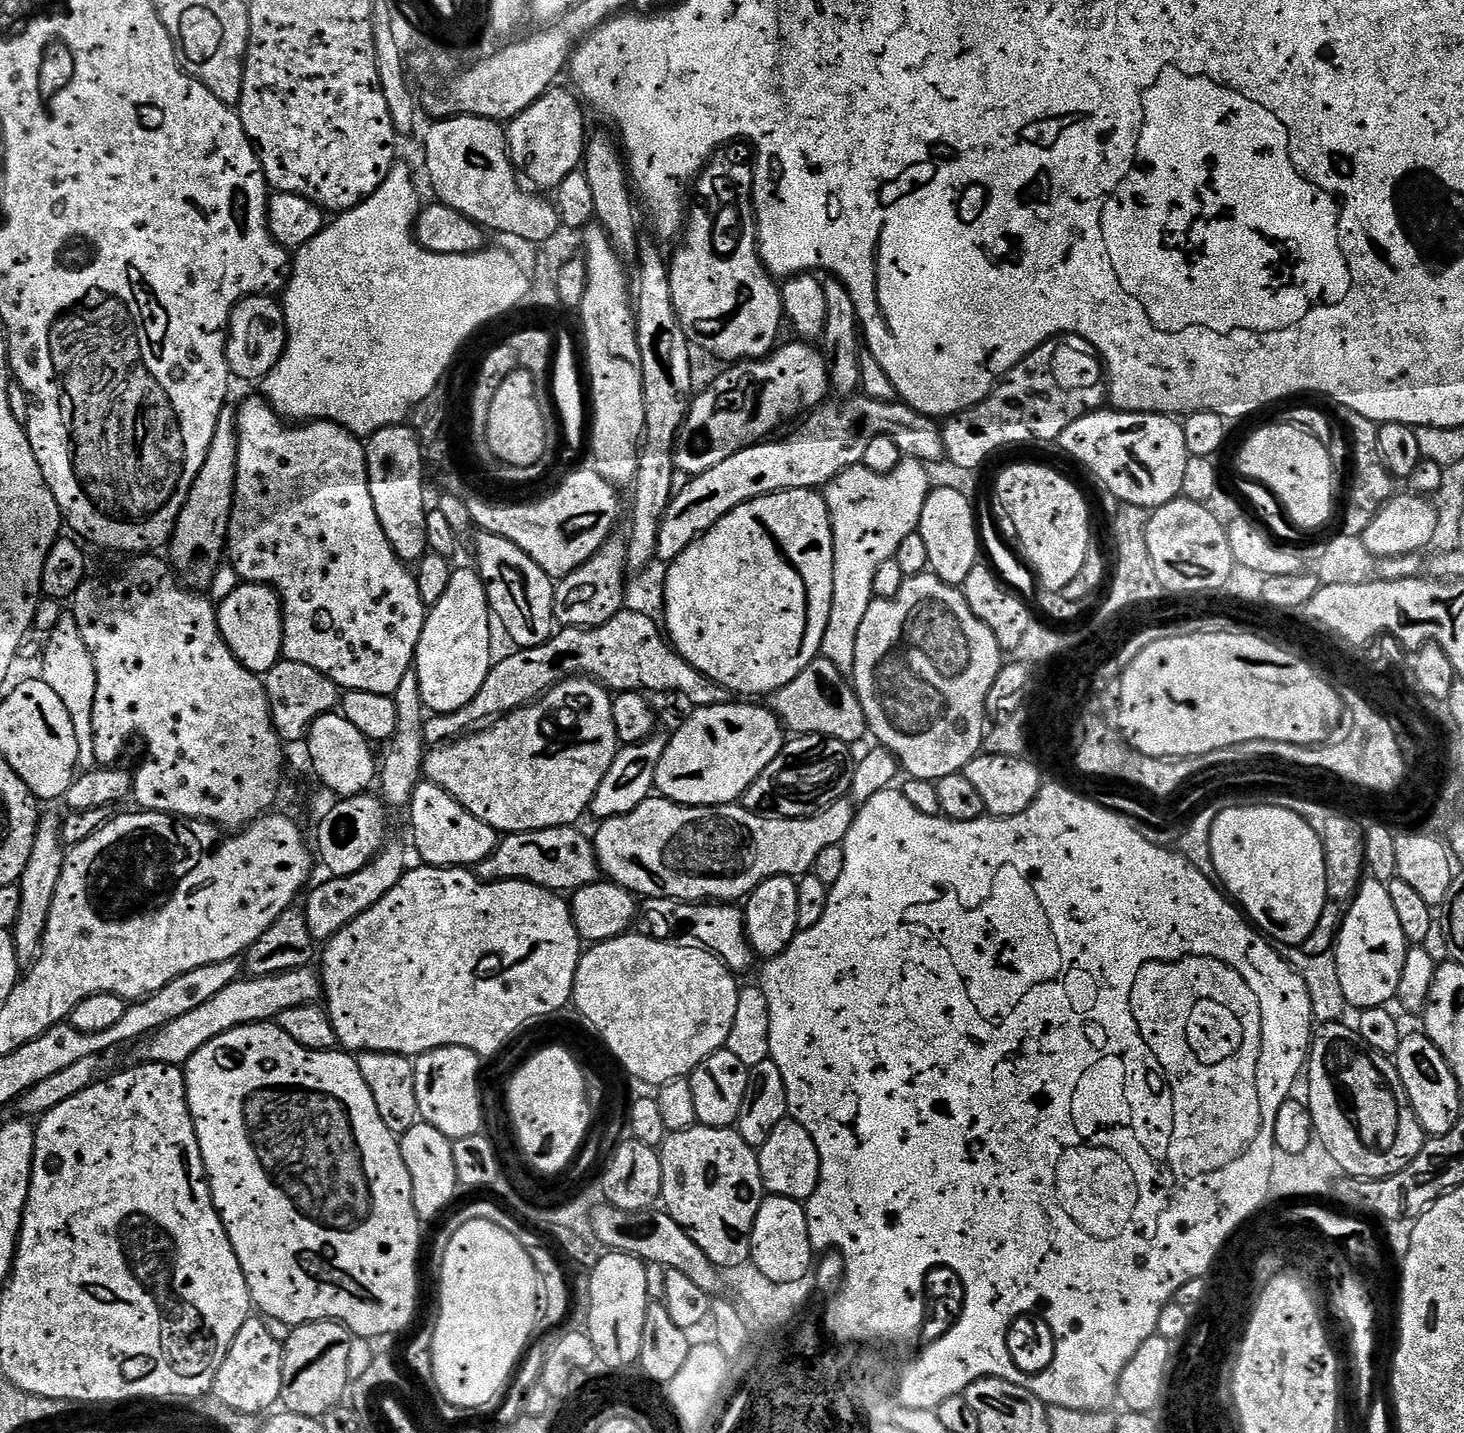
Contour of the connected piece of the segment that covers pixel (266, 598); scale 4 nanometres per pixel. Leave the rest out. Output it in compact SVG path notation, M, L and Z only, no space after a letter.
M237 583L225 600L219 601L218 626L226 646L246 670L263 674L282 659L284 651L284 606L280 594L267 584Z

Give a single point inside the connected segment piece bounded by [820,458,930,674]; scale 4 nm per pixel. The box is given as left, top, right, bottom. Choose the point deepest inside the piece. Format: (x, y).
(871, 514)

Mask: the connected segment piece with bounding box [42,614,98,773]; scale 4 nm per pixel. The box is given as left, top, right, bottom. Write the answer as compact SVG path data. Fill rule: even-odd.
M71 614L64 615L54 626L52 632L47 633L49 648L44 652L44 672L42 679L58 698L62 698L62 706L70 713L70 722L74 722L74 734L78 737L78 765L81 773L93 772L96 767L94 754L94 694L96 693L96 667L94 658L82 638L82 630L78 630L78 622Z

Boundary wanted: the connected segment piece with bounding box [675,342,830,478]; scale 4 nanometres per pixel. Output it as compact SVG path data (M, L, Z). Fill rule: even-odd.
M781 343L767 358L736 362L725 367L728 369L716 382L701 396L699 393L693 399L688 417L684 419L684 425L676 436L676 467L683 475L685 472L685 477L701 476L706 470L718 466L718 462L726 462L726 458L738 454L738 450L746 450L757 442L767 441L779 424L818 408L829 399L828 357L811 343L795 343Z

